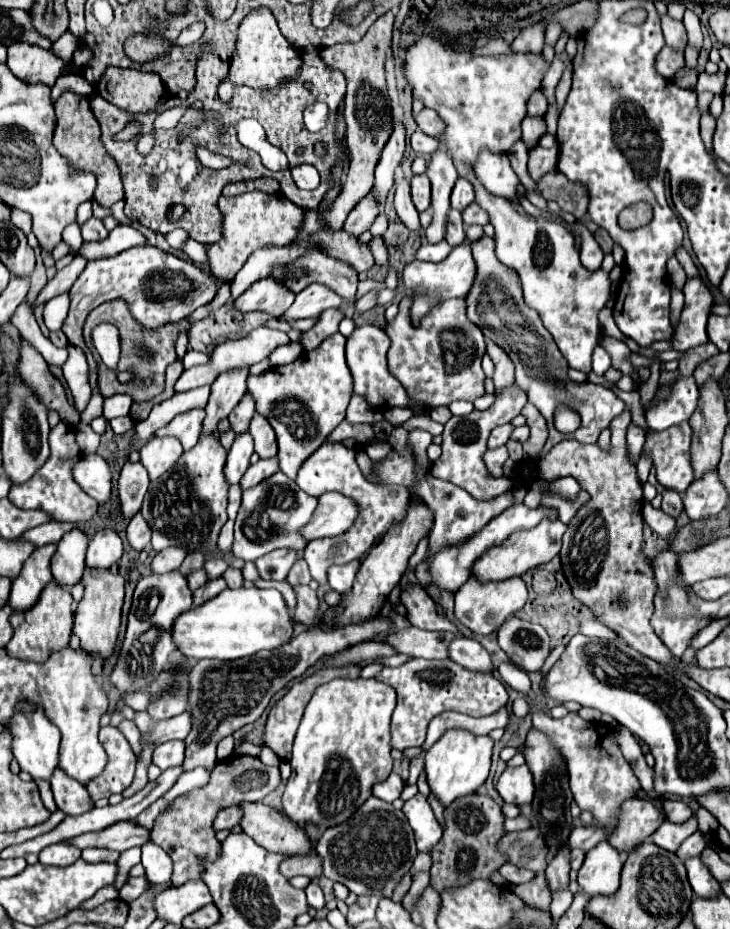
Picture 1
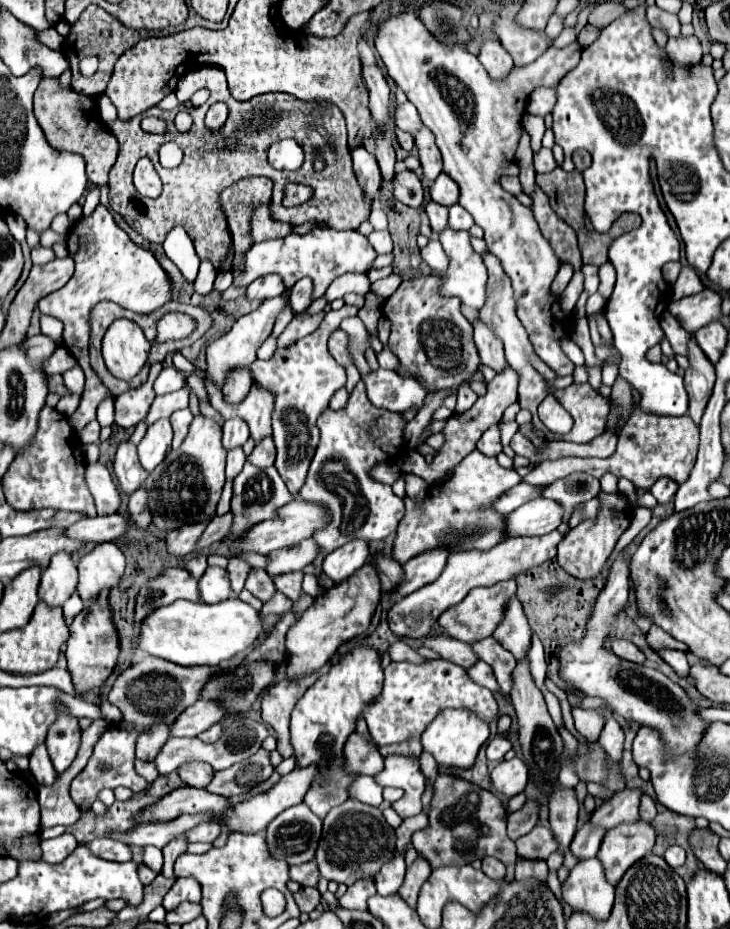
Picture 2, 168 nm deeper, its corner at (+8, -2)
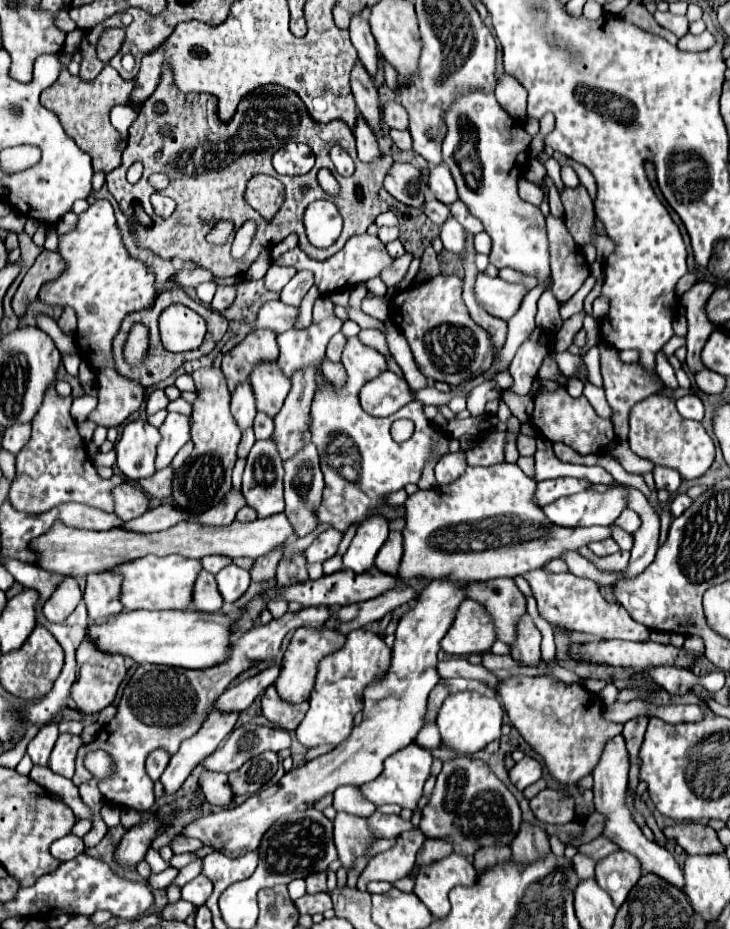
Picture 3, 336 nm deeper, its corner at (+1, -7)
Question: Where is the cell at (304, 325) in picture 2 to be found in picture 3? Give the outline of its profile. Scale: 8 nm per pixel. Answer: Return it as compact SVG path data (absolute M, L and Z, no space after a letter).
M359 234L359 236L349 238L347 244L327 260L313 260L301 248L293 248L293 250L287 250L285 254L281 254L277 260L273 260L273 264L275 266L291 266L295 270L313 272L315 286L319 288L319 294L331 294L335 290L341 290L341 288L345 290L345 288L351 288L351 286L355 286L359 282L367 282L369 278L379 276L381 270L391 264L391 258L389 258L383 242L377 236Z

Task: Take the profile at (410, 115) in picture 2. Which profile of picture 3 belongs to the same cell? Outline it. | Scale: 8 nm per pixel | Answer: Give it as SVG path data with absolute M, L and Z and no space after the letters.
M387 102L383 106L383 120L389 128L397 128L397 130L407 130L409 126L409 114L399 102Z

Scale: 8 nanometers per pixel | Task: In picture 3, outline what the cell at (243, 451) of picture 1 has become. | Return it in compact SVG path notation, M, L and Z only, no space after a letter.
M249 382L237 386L233 398L231 398L231 414L239 426L239 430L247 430L253 426L255 420L255 398L251 398L251 386Z

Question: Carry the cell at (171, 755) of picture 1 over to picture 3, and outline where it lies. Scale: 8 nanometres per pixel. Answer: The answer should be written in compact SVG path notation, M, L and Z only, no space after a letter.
M245 722L231 732L231 736L225 740L221 748L203 758L201 766L207 770L229 774L233 770L239 770L253 756L259 756L267 750L279 752L283 748L289 748L289 744L291 744L289 732L259 726L255 722Z

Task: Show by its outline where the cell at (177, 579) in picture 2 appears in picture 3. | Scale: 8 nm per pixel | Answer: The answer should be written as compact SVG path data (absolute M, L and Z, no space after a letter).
M201 570L197 580L195 580L191 606L195 610L201 610L201 612L219 612L221 606L223 606L223 598L217 592L219 590L215 586L215 576L205 572L205 570Z

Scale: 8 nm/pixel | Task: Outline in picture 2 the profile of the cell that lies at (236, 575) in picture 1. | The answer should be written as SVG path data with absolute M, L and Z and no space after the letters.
M230 557L228 571L230 571L230 581L232 581L232 595L238 597L240 591L244 589L244 581L248 577L248 569L252 569L244 559L240 557Z

